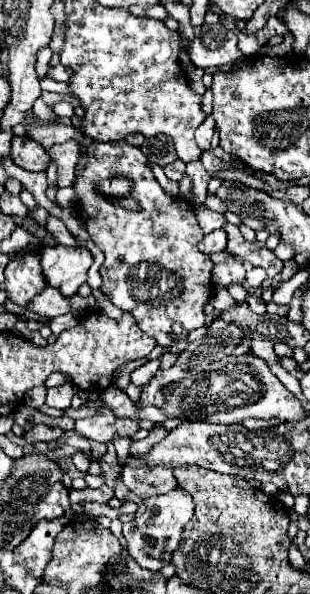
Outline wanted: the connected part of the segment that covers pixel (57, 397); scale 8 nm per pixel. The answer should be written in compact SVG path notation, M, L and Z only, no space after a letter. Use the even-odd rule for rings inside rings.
M69 381L69 383L63 383L59 387L49 389L45 403L53 409L67 409L71 405L73 395L75 395L75 385Z

